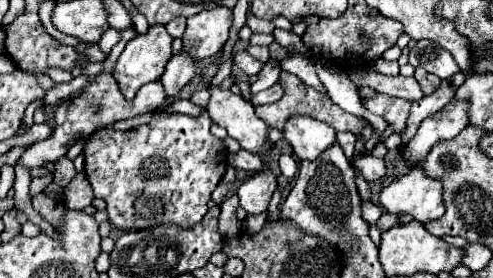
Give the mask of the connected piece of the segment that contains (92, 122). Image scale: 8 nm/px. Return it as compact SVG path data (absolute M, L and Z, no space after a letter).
M111 51L109 57L103 63L103 71L79 95L75 95L75 97L59 103L59 107L55 111L55 129L53 129L51 137L45 139L45 141L39 141L35 145L31 145L23 153L23 157L19 159L19 163L23 163L27 169L39 167L39 165L43 165L47 161L55 163L57 159L65 157L65 153L69 151L71 145L75 145L79 139L91 137L97 129L113 125L115 121L121 121L121 119L131 119L131 117L137 117L137 115L151 113L151 111L155 111L155 109L159 109L163 105L165 93L163 93L161 83L157 83L157 81L141 87L133 99L125 99L121 95L119 87L117 87L117 81L113 79L113 65L115 63L117 63L117 53Z

